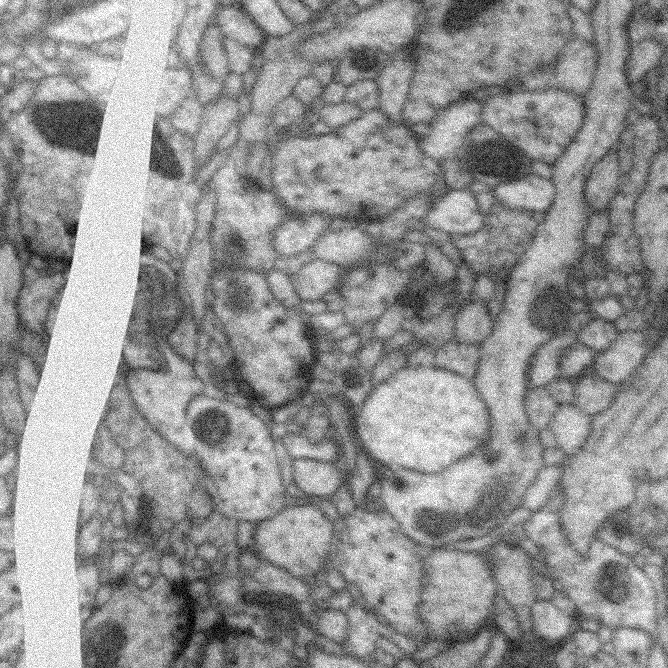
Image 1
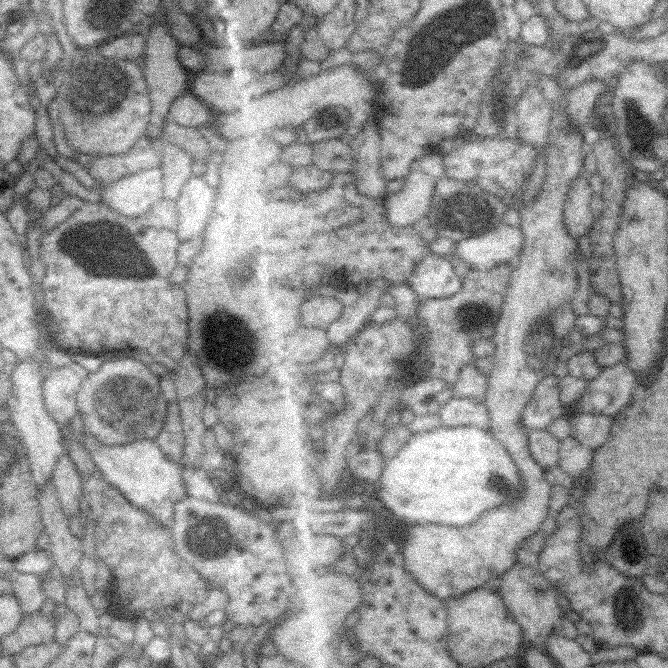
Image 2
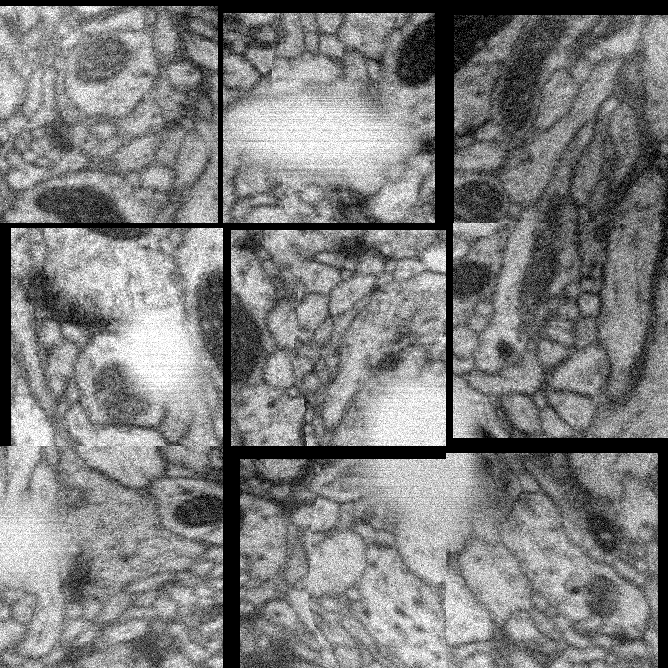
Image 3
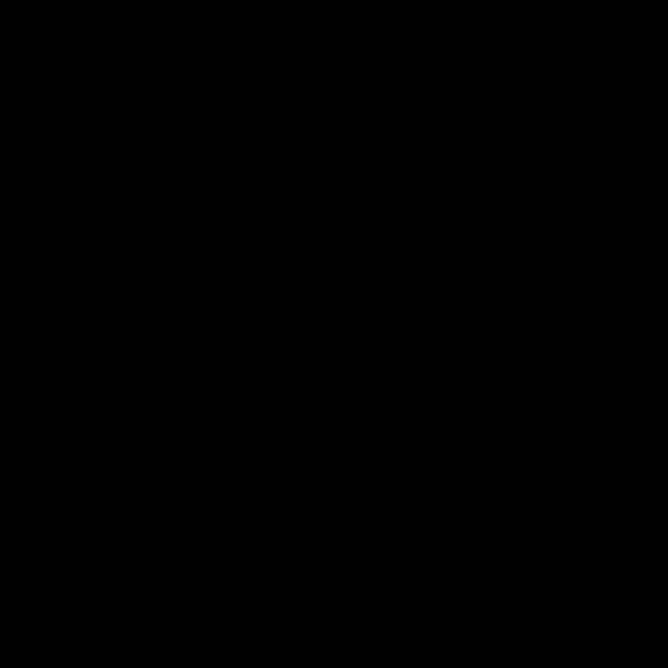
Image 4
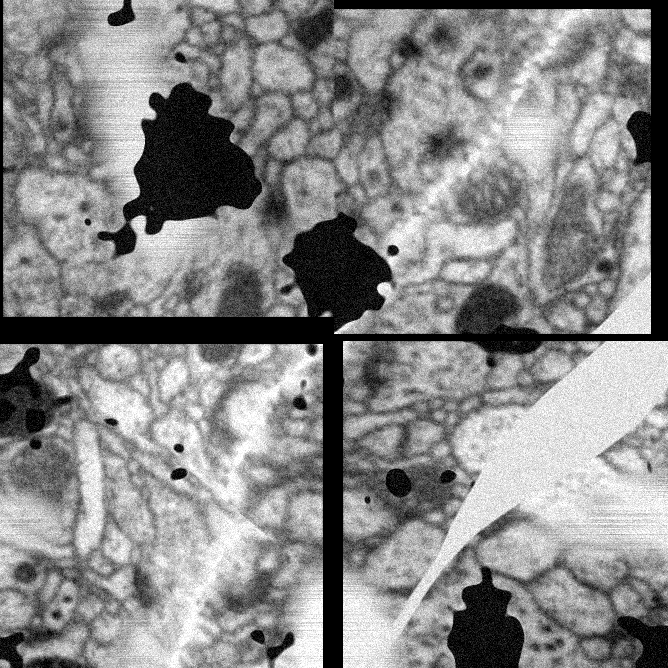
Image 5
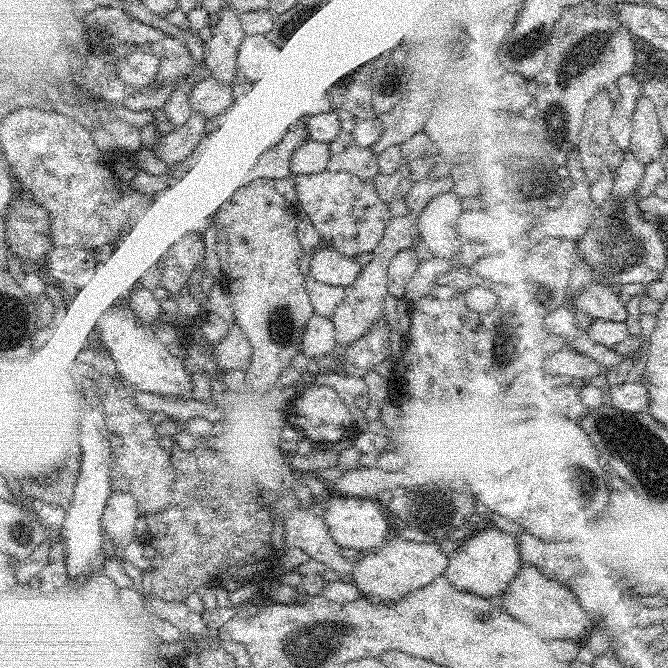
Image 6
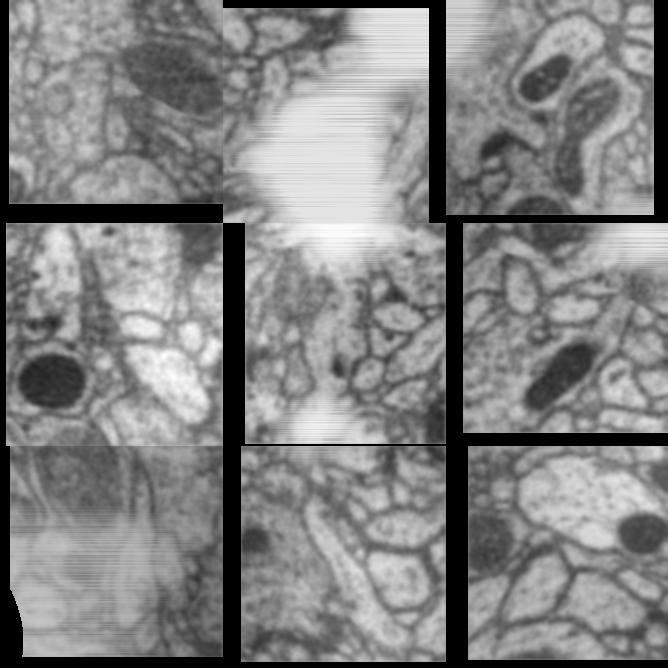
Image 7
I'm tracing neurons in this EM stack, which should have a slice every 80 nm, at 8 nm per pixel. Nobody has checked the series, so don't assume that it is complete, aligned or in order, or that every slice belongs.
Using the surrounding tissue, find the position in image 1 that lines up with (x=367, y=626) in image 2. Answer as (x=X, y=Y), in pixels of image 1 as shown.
(x=346, y=561)

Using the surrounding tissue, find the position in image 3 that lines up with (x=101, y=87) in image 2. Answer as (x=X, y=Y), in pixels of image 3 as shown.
(x=102, y=64)

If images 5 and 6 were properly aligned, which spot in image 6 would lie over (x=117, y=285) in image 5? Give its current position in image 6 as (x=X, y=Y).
(x=117, y=239)

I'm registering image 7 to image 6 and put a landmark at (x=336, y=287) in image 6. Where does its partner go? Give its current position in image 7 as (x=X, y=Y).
(x=402, y=334)

